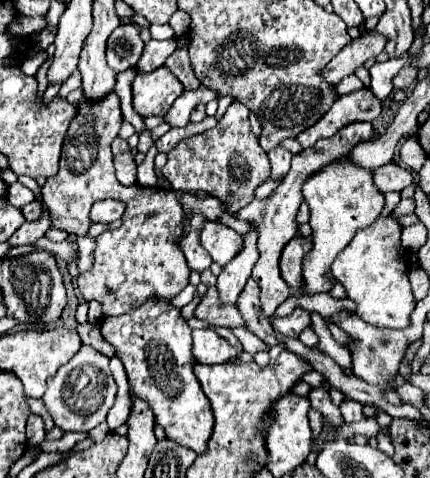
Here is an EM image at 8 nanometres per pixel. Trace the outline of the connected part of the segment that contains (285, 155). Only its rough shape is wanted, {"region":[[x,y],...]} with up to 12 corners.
{"region":[[281,146],[273,148],[271,180],[283,180],[293,154]]}

